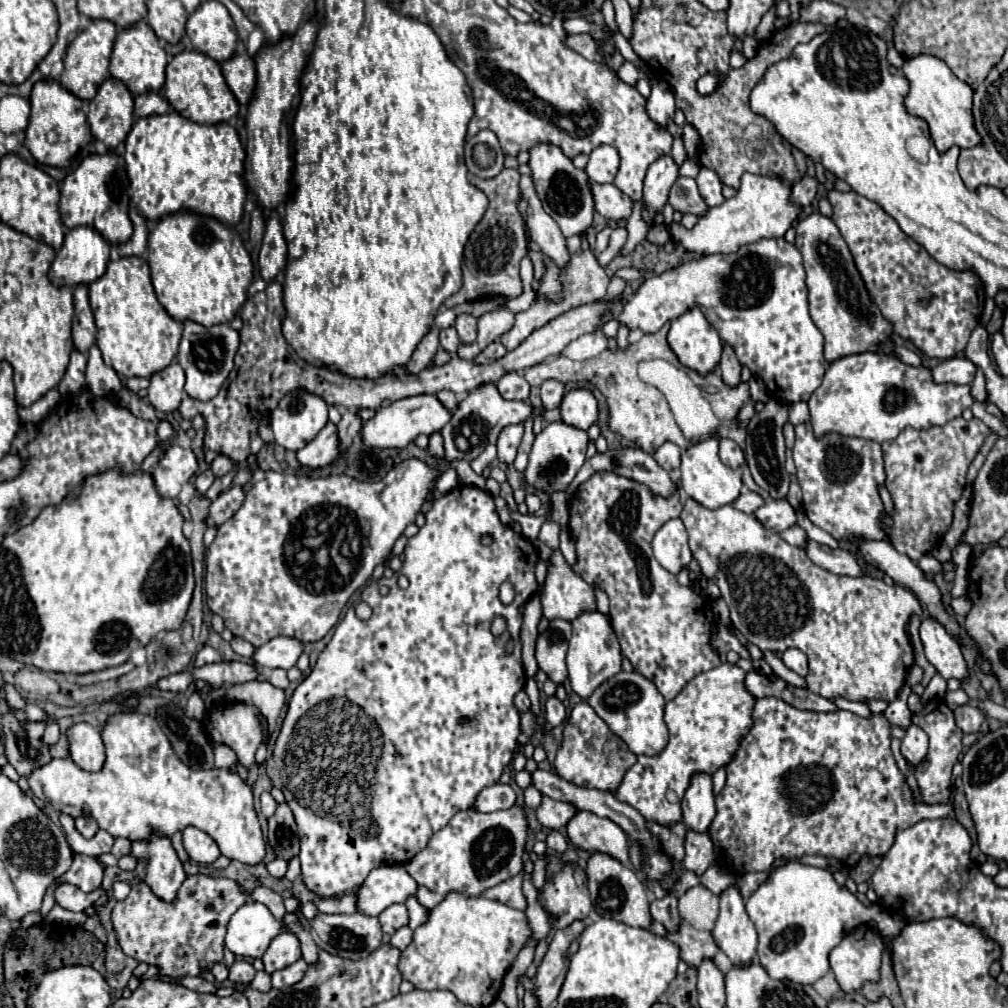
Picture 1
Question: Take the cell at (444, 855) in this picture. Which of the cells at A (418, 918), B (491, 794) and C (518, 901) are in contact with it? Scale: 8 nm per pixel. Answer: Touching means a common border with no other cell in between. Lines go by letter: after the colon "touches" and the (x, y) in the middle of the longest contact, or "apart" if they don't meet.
A: touches (419, 903)
B: touches (493, 811)
C: touches (500, 882)

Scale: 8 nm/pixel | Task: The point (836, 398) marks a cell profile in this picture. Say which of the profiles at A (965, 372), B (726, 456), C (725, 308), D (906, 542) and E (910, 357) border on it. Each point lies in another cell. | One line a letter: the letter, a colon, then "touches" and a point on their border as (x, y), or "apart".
A: touches (944, 383)
B: apart
C: touches (819, 385)
D: touches (920, 429)
E: touches (906, 363)

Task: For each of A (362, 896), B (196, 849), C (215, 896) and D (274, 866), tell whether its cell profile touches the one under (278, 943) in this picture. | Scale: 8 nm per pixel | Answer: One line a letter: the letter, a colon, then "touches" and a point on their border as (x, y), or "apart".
A: apart
B: apart
C: apart
D: apart

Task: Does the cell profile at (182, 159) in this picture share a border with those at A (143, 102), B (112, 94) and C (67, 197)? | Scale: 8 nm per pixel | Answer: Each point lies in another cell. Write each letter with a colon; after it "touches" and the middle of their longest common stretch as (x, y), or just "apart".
A: touches (153, 114)
B: touches (129, 130)
C: touches (127, 175)

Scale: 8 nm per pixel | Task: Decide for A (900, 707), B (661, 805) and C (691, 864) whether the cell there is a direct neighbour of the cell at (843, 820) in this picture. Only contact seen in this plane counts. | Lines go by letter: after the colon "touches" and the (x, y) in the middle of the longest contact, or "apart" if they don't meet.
A: touches (886, 719)
B: touches (745, 735)
C: touches (712, 841)

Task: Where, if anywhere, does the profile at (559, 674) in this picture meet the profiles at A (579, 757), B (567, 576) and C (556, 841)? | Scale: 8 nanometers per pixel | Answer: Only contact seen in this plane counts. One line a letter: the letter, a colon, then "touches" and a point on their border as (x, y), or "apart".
A: apart
B: touches (562, 619)
C: apart

